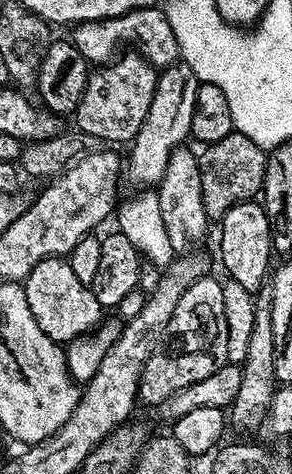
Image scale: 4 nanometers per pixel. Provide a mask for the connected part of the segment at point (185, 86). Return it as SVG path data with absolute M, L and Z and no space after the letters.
M178 60L172 66L164 67L157 75L155 96L151 96L151 108L147 108L147 120L134 136L129 150L129 162L124 167L123 174L133 188L153 188L158 185L167 172L167 160L171 160L174 150L182 145L184 138L190 137L191 116L195 116L195 96L199 96L201 82L193 67L183 60Z

